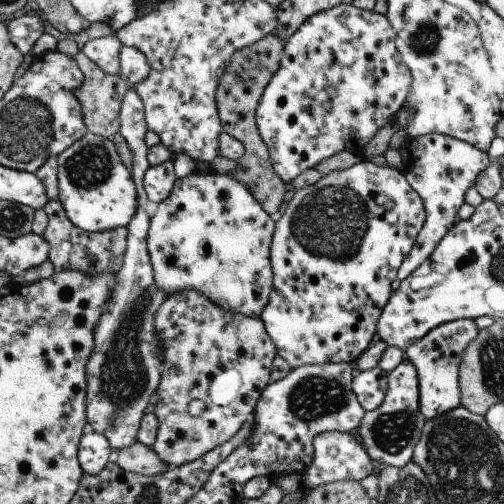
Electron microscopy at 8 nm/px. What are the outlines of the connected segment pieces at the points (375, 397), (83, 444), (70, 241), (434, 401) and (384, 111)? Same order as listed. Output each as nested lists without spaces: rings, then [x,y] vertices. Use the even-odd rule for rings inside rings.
[[[380,367],[356,372],[354,375],[353,391],[365,411],[373,411],[384,402],[387,386],[387,373]]]
[[[91,429],[84,431],[79,440],[77,457],[84,473],[98,474],[113,458],[114,450],[108,439]]]
[[[49,200],[43,209],[49,219],[42,236],[49,244],[49,259],[56,273],[78,271],[85,275],[96,275],[108,271],[116,274],[121,269],[127,245],[126,227],[89,233],[70,222],[59,200]]]
[[[456,319],[433,328],[407,348],[405,356],[417,370],[420,412],[426,420],[435,419],[461,405],[459,366],[464,350],[478,333],[479,328],[475,320]]]
[[[352,3],[338,5],[337,7],[320,11],[313,14],[304,24],[287,40],[284,45],[281,61],[278,70],[269,80],[268,86],[264,89],[260,97],[259,105],[256,109],[256,126],[264,144],[268,147],[269,157],[276,171],[276,174],[287,184],[290,183],[306,169],[314,169],[323,160],[334,156],[342,151],[362,155],[365,146],[375,137],[375,134],[386,126],[397,112],[405,106],[405,100],[412,84],[410,69],[405,65],[400,53],[395,45],[396,31],[392,28],[390,21],[385,15],[380,14],[374,9],[364,10],[354,6]]]

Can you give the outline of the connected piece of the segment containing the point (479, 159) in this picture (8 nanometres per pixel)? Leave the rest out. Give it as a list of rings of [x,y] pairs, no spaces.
[[[430,133],[418,138],[408,136],[399,150],[402,165],[398,170],[420,195],[427,216],[412,250],[409,250],[397,272],[397,277],[403,281],[422,262],[428,260],[438,243],[458,221],[458,210],[465,203],[466,191],[475,184],[476,177],[488,168],[491,160],[487,152],[473,147],[466,141],[440,133]]]

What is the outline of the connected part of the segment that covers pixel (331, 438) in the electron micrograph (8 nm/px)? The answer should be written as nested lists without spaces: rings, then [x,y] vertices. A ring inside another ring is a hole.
[[[328,431],[313,438],[313,461],[308,470],[305,470],[305,480],[301,490],[308,492],[317,486],[336,481],[352,480],[358,482],[376,472],[377,469],[377,464],[370,458],[355,433]]]

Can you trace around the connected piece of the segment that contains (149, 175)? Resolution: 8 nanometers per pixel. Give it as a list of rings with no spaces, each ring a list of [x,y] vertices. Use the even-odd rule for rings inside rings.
[[[168,159],[162,164],[148,167],[143,176],[143,185],[150,202],[159,204],[168,198],[177,181],[173,159]]]

